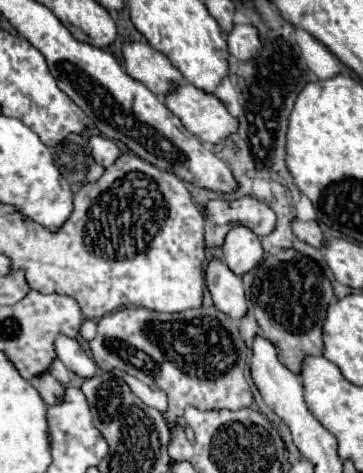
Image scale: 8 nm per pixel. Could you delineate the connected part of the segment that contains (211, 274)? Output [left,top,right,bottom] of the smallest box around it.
[206,259,248,319]

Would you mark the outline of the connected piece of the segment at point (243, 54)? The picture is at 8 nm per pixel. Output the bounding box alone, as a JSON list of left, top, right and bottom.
[226,25,260,61]

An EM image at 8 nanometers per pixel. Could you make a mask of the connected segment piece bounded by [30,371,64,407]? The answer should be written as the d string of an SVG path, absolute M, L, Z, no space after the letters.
M48 371L32 377L30 383L32 383L32 387L36 387L36 391L40 393L40 397L44 399L44 403L48 407L52 407L52 403L60 403L60 399L64 399L64 385L60 385Z

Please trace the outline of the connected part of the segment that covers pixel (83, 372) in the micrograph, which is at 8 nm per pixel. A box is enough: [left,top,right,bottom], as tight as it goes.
[54,335,96,379]

